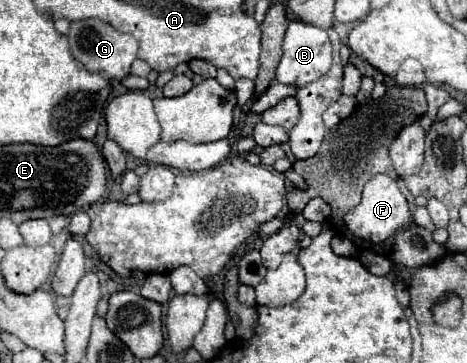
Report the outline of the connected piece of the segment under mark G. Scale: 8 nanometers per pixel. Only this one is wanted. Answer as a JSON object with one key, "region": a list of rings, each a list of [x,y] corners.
{"region":[[[82,19],[82,21],[72,21],[70,33],[70,51],[72,55],[92,73],[98,73],[106,79],[124,79],[130,73],[130,65],[136,59],[138,51],[138,41],[132,35],[126,35],[112,25],[100,21],[100,19]]]}

